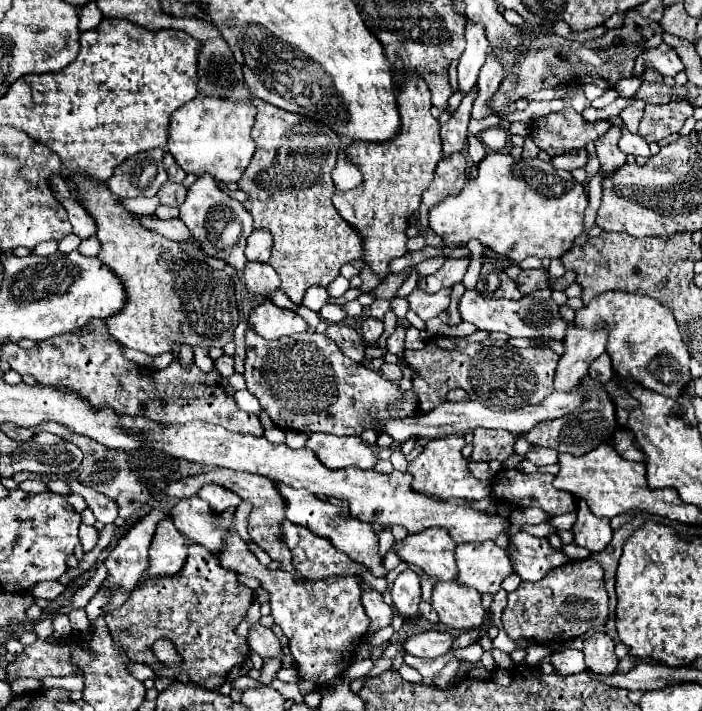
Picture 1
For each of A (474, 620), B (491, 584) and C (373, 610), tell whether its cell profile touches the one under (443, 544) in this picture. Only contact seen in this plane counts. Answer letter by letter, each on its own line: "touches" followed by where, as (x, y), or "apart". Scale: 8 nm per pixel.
A: touches (447, 581)
B: touches (456, 562)
C: apart

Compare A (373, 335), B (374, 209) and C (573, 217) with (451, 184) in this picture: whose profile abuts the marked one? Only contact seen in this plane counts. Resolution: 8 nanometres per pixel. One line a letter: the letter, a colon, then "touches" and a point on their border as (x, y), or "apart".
A: apart
B: touches (434, 174)
C: touches (442, 200)

